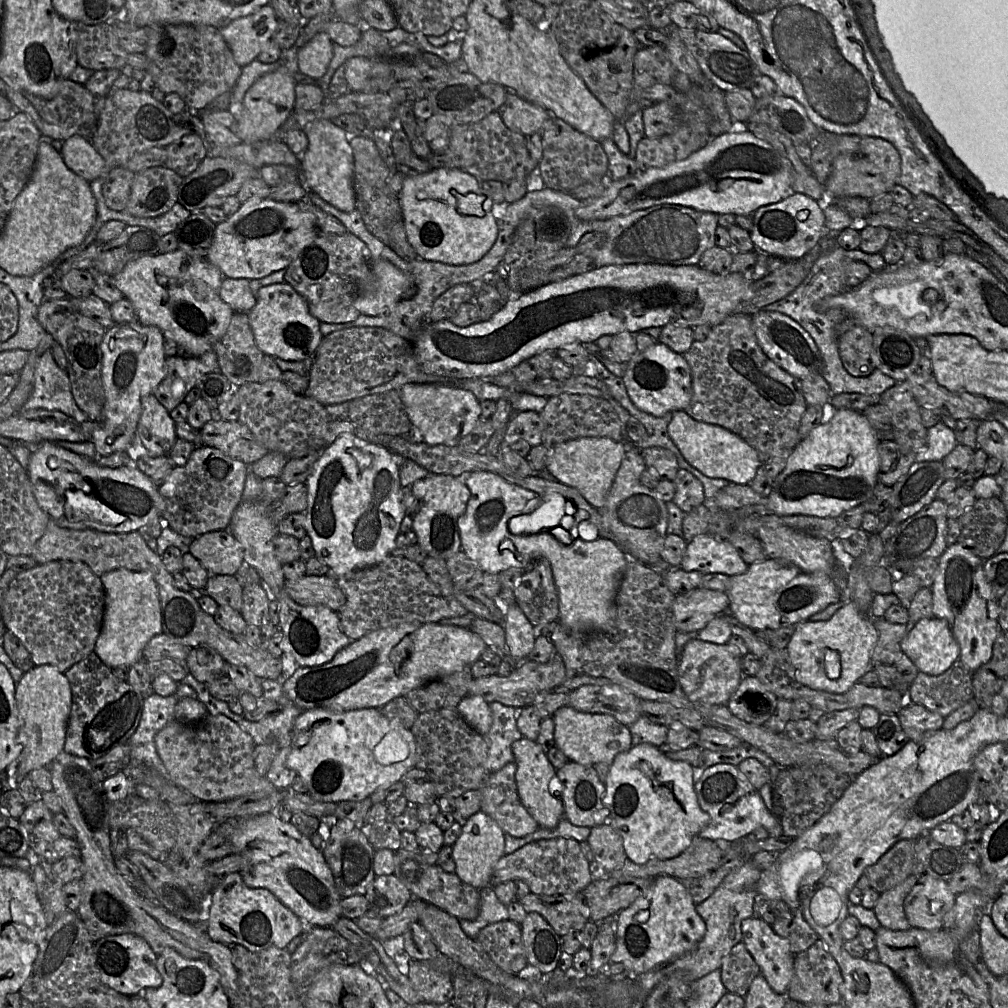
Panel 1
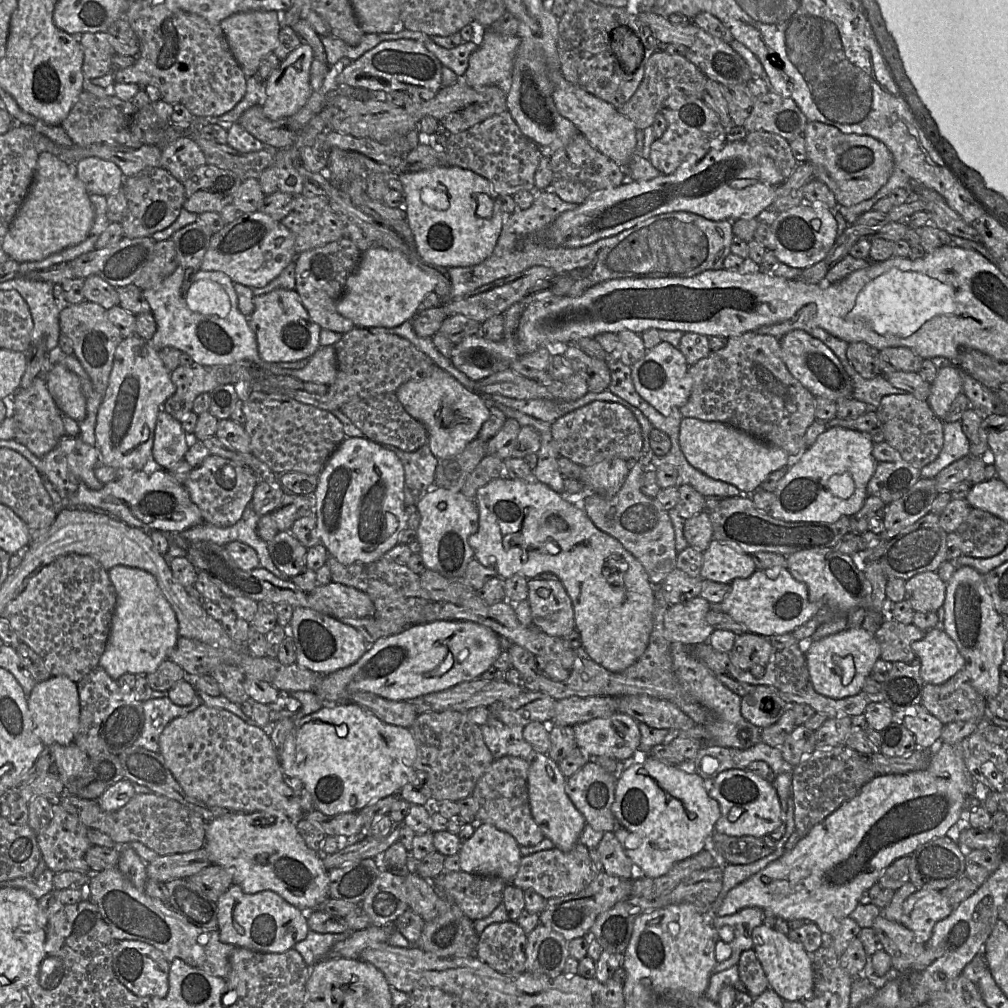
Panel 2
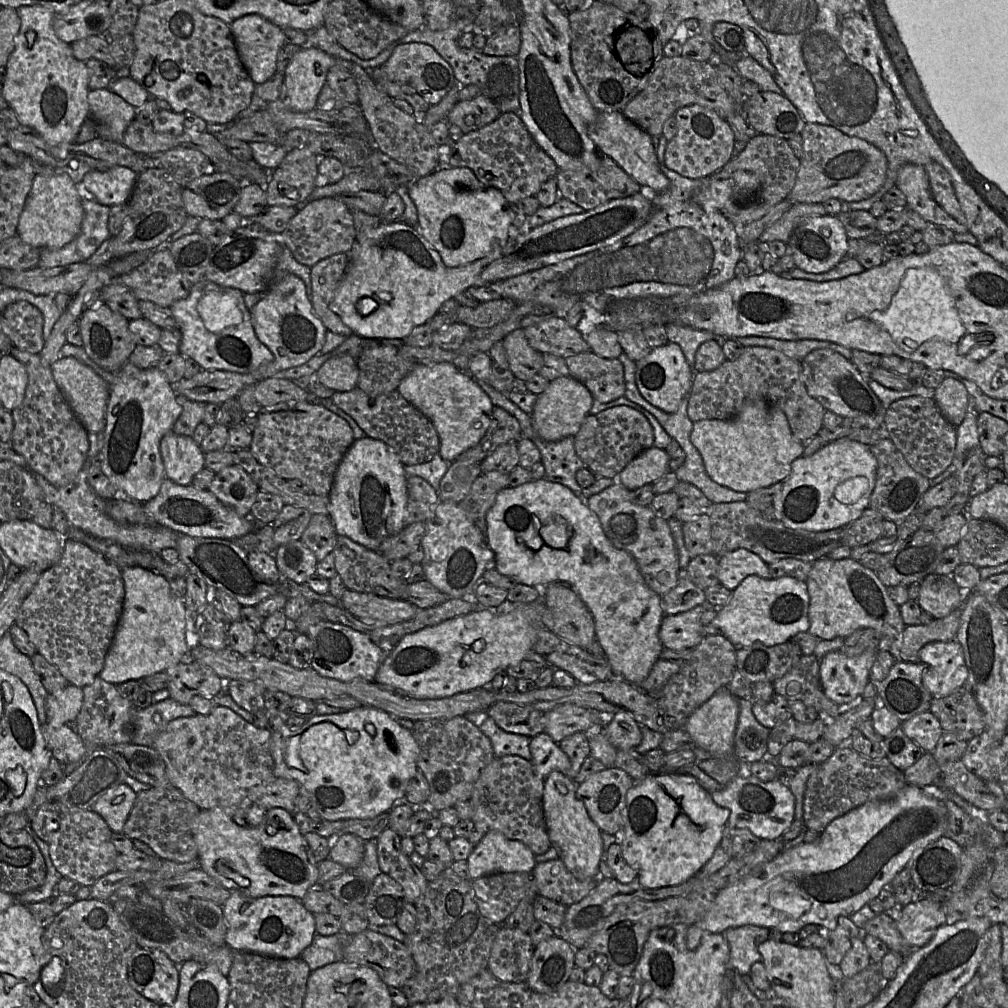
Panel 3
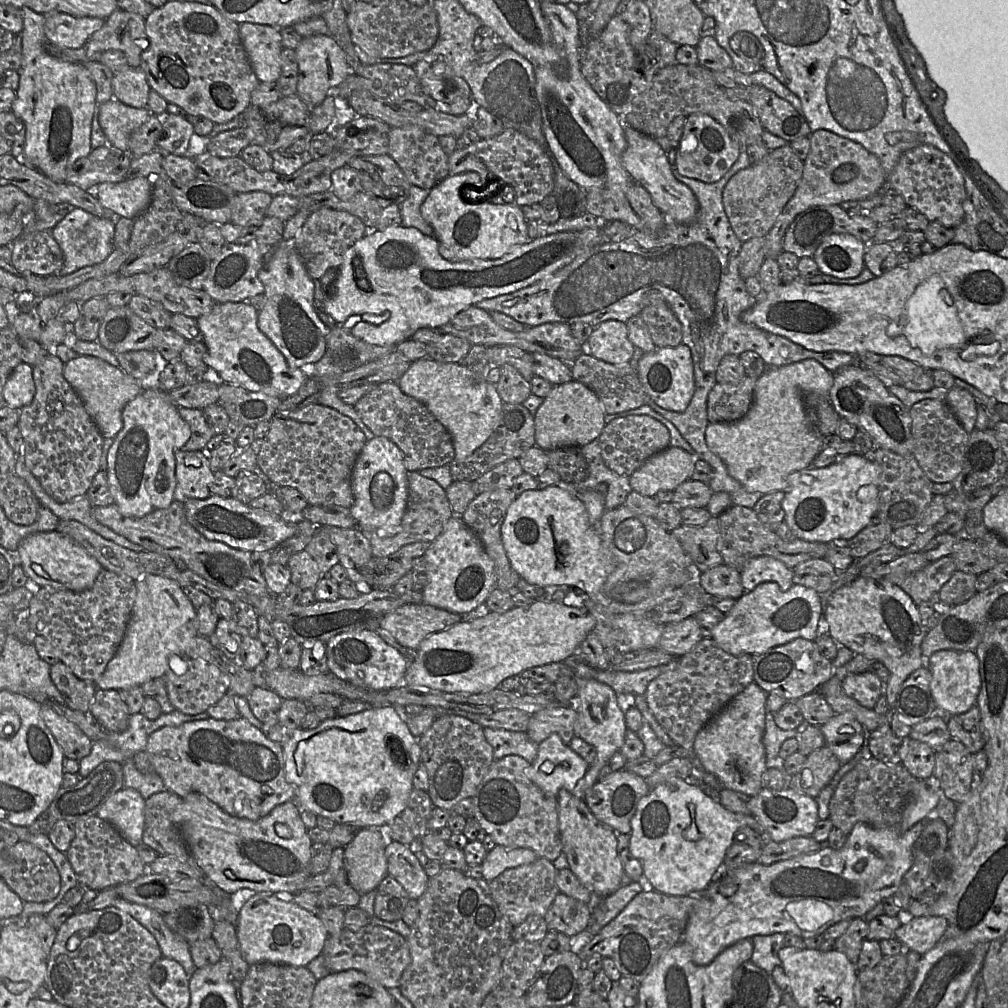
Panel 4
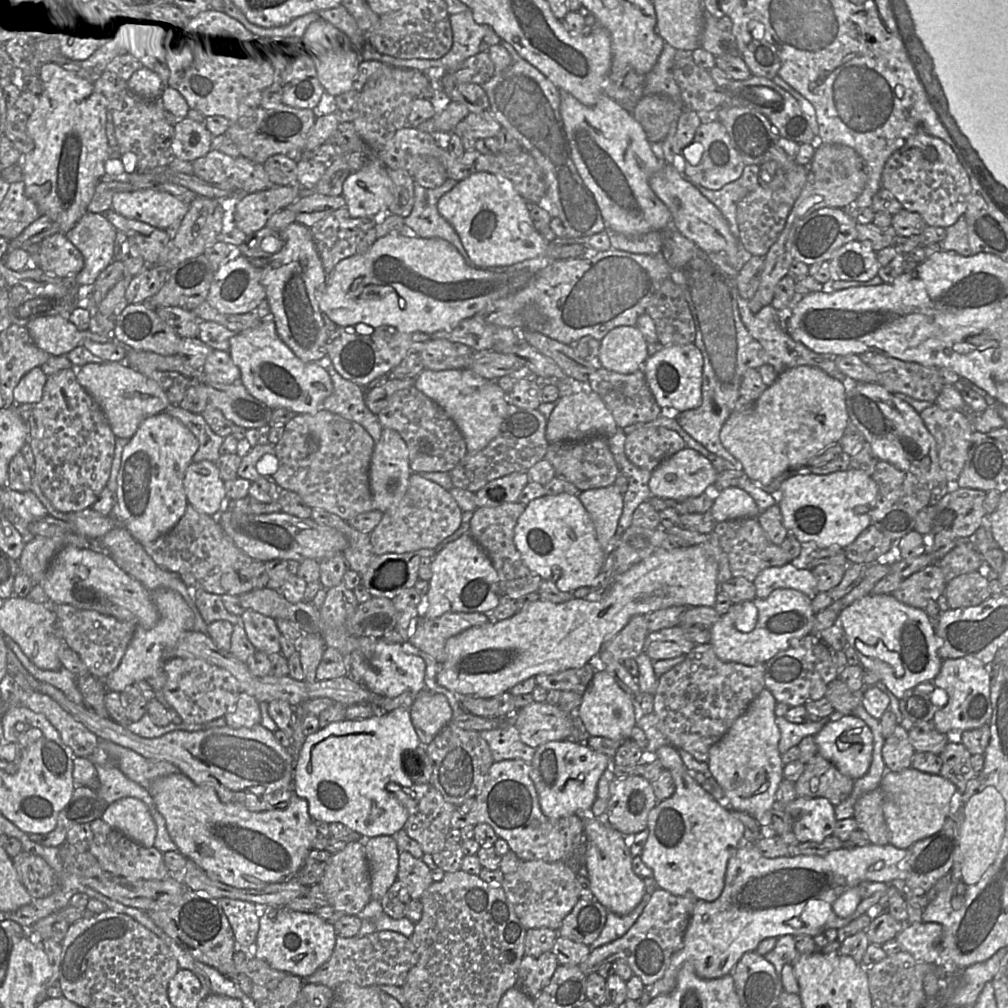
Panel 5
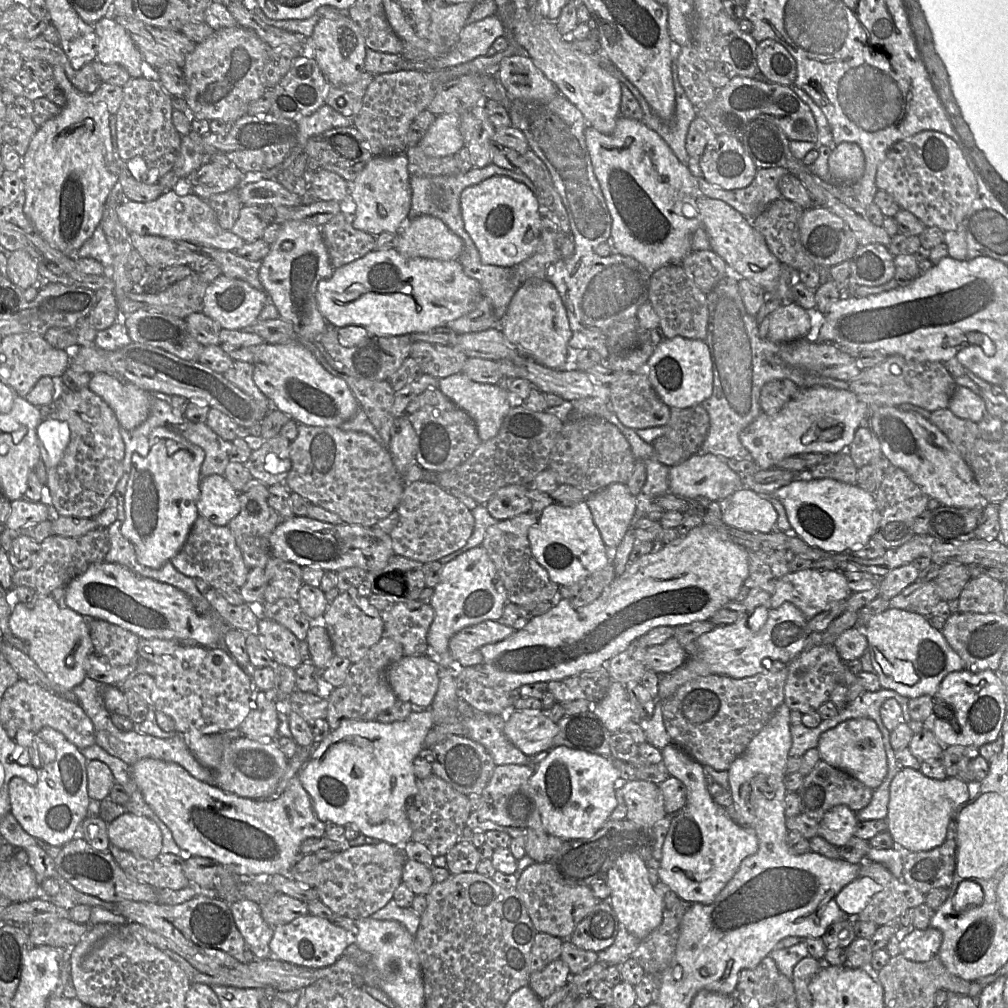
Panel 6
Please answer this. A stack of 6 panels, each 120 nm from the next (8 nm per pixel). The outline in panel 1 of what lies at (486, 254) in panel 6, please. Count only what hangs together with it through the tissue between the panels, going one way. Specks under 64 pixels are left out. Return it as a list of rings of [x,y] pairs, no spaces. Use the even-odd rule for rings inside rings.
[[[438,168],[405,176],[400,203],[408,241],[420,259],[449,265],[472,264],[483,258],[496,241],[498,227],[497,219],[492,214],[494,201],[485,194],[475,176],[460,168]]]

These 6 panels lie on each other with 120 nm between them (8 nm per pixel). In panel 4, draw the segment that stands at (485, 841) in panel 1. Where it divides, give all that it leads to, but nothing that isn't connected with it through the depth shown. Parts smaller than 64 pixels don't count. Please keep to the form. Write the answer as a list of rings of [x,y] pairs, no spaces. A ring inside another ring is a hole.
[[[497,844],[492,850],[488,851],[481,863],[483,879],[490,882],[507,869],[527,865],[537,859],[536,853],[530,849]]]

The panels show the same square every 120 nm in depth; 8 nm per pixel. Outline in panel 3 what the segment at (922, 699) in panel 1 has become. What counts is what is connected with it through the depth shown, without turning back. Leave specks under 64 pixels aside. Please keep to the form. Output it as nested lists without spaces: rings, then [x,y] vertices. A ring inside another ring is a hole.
[[[965,686],[948,696],[933,697],[929,712],[939,720],[943,733],[953,733],[966,742],[985,730],[983,713]]]

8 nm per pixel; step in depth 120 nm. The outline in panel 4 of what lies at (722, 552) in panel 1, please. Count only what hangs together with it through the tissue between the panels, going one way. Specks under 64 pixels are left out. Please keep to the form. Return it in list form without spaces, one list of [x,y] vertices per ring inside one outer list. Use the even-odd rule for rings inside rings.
[[[769,556],[749,559],[740,569],[740,575],[745,592],[753,590],[763,582],[776,582],[782,591],[787,591],[794,584],[793,570]]]

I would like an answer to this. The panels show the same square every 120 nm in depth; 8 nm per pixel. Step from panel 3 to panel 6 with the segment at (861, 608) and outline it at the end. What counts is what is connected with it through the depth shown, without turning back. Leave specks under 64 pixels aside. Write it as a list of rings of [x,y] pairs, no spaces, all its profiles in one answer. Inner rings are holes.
[[[888,608],[873,616],[864,625],[861,631],[867,639],[866,653],[869,654],[873,672],[878,676],[882,688],[896,691],[906,698],[916,698],[922,695],[934,697],[946,675],[964,669],[960,656],[951,648],[942,632],[931,626],[928,619],[918,613]]]

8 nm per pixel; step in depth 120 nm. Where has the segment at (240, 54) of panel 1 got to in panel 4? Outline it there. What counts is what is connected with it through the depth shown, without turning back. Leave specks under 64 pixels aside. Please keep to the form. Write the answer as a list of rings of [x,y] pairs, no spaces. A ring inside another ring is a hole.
[[[238,23],[240,36],[260,82],[276,82],[282,70],[281,31],[270,25]]]

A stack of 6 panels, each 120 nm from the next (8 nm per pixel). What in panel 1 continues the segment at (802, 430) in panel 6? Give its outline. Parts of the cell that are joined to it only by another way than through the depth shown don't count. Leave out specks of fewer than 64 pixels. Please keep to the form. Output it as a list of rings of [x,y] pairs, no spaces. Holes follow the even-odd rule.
[[[684,410],[673,412],[668,433],[688,463],[707,477],[750,484],[757,469],[763,465],[758,452],[742,438],[723,427],[697,421]]]

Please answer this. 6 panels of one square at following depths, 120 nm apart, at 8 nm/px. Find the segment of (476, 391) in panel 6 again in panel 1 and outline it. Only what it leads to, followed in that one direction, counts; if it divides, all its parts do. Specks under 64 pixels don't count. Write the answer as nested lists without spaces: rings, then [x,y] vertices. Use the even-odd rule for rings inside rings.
[[[409,383],[399,389],[399,394],[414,431],[428,445],[456,445],[481,417],[480,401],[459,385]]]

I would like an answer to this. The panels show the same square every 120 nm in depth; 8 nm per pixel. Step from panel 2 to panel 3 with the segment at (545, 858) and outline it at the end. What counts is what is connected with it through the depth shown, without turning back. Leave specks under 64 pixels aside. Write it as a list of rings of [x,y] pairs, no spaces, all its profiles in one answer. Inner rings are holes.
[[[560,858],[537,863],[532,874],[538,895],[567,907],[586,897],[599,881],[576,878]]]

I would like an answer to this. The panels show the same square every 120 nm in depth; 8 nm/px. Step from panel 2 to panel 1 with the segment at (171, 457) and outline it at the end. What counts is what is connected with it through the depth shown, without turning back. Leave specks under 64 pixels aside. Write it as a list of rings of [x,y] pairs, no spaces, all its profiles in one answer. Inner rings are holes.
[[[147,395],[141,401],[141,416],[133,445],[128,449],[132,460],[148,455],[168,457],[176,440],[176,422],[155,396]]]

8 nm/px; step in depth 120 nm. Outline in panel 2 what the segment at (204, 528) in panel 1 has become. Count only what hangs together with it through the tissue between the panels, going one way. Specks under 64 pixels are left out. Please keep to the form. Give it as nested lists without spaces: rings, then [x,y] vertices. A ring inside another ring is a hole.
[[[210,454],[199,466],[190,471],[189,477],[183,485],[192,502],[199,508],[203,523],[227,527],[236,523],[242,517],[245,508],[251,504],[256,484],[256,476],[247,467],[227,458]]]

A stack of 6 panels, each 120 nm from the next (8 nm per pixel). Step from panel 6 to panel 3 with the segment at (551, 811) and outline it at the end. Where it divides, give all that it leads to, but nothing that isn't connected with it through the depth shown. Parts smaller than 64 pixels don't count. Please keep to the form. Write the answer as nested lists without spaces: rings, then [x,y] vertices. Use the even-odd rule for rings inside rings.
[[[544,731],[532,737],[529,742],[531,762],[536,771],[545,779],[554,770],[568,776],[570,760],[558,744]]]

